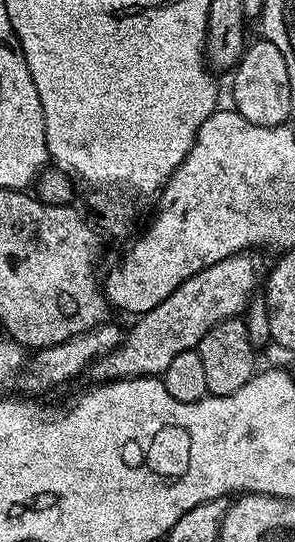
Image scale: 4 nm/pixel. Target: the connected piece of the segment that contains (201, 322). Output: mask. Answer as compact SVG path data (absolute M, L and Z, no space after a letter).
M250 252L235 253L232 257L221 259L221 263L213 263L208 269L197 271L197 275L185 279L185 283L181 283L181 287L177 287L177 291L173 291L173 295L169 295L164 301L157 303L157 307L153 307L153 311L142 314L136 320L139 322L128 333L126 330L122 334L116 349L93 362L89 370L90 376L95 376L94 380L99 383L122 381L133 377L159 377L169 367L169 363L173 363L173 358L181 355L181 351L196 348L205 334L213 327L217 327L217 323L240 316L251 304L256 296L255 288L258 285L260 288L261 285L259 261L255 257L258 256L252 255Z

